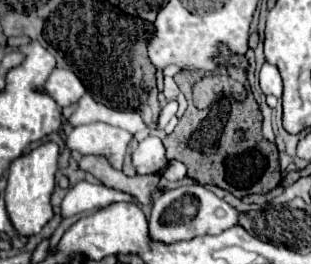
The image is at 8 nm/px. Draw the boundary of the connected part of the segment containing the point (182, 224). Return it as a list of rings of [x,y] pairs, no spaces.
[[[182,185],[172,191],[164,191],[152,205],[152,215],[148,219],[150,239],[172,245],[174,241],[194,239],[198,235],[218,235],[228,227],[234,227],[238,221],[238,211],[228,205],[224,199],[216,197],[204,185]]]

